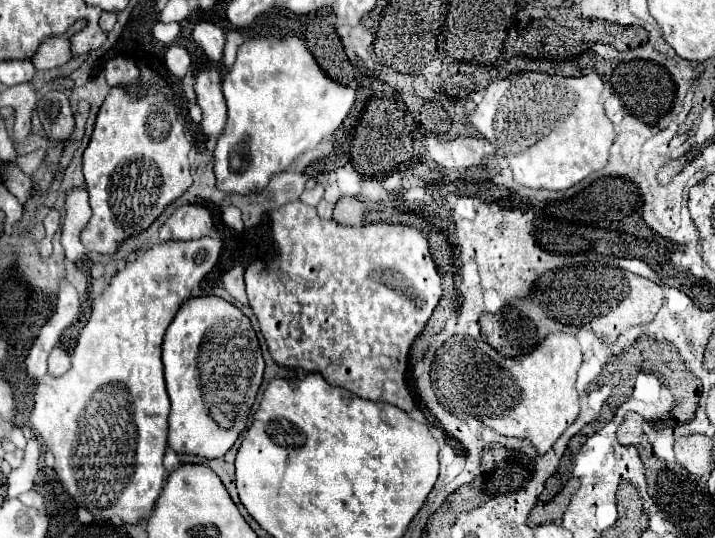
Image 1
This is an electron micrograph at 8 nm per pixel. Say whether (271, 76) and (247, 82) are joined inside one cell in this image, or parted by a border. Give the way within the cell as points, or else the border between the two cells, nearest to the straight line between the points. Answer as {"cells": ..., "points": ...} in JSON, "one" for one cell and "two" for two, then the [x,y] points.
{"cells":"one","points":[[267,86]]}

